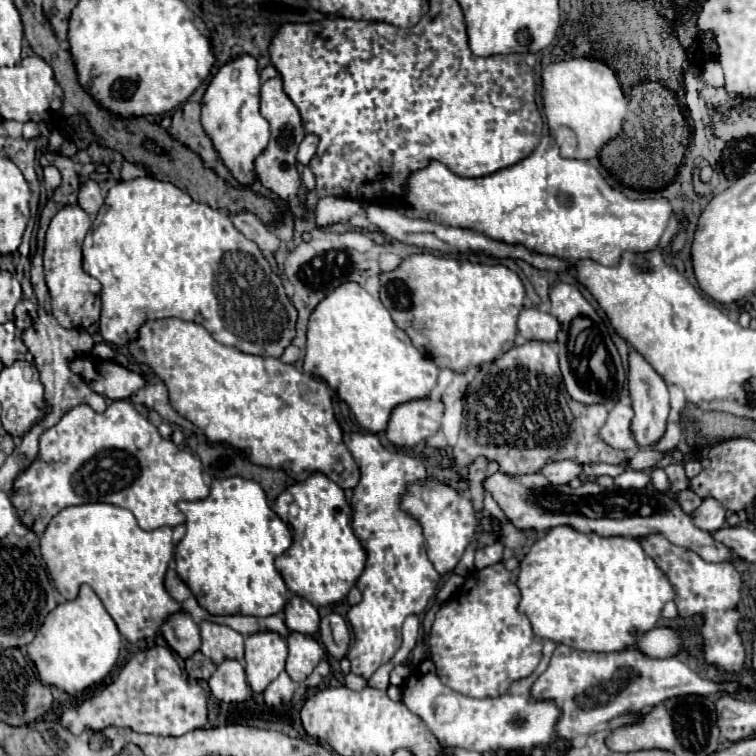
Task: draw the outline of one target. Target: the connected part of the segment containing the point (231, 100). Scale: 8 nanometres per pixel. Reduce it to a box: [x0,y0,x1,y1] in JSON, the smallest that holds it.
[202,54,270,186]

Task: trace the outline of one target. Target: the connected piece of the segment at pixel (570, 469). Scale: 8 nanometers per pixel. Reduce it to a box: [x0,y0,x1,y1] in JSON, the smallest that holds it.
[540,460,582,484]

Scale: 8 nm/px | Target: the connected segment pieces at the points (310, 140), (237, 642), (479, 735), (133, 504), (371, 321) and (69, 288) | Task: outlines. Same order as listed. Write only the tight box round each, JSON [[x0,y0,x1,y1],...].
[[296,134,318,166],[200,622,244,664],[402,640,560,754],[10,400,208,534],[304,282,438,434],[44,204,100,328]]

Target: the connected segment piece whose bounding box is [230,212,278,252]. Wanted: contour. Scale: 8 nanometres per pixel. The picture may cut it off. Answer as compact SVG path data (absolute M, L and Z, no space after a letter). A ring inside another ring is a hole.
M234 212L230 214L232 224L250 240L258 244L260 250L276 252L278 250L278 238L260 222L260 218L252 212Z

